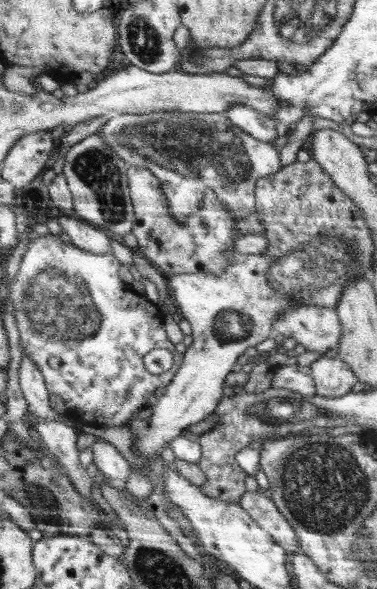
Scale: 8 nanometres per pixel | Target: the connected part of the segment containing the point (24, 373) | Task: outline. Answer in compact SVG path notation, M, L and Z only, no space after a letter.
M22 346L23 360L20 367L20 383L29 404L29 418L31 416L42 419L65 420L65 415L55 412L52 407L52 393L46 383L46 377L41 366L25 353Z

